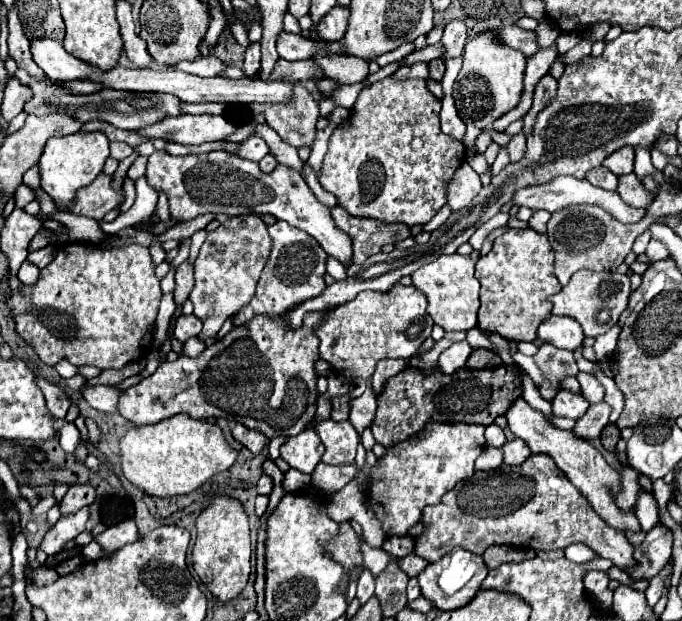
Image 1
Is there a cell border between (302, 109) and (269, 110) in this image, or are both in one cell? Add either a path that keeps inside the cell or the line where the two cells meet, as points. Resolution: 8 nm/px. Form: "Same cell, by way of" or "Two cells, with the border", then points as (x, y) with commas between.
Same cell, by way of (286, 112)

